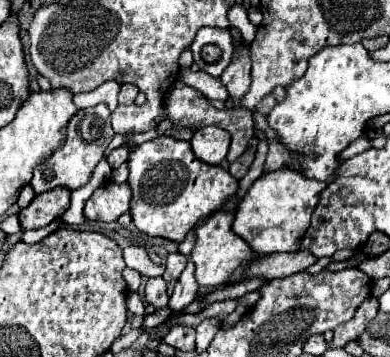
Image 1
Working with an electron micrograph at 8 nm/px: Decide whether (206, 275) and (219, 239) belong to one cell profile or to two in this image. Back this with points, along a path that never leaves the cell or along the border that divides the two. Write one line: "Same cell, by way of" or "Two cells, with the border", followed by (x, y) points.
Same cell, by way of (215, 257)

